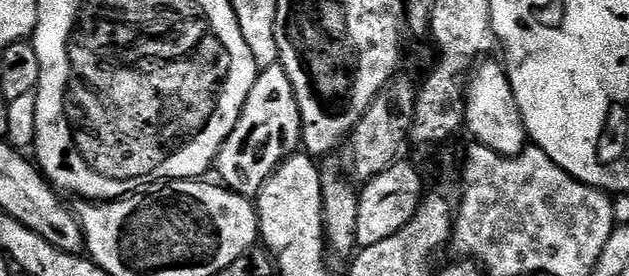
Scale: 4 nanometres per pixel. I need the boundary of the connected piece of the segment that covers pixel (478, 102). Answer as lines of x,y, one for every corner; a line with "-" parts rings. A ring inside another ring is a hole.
483,59
467,77
463,119
466,132
471,132
476,142
506,157
512,157
528,148
529,138
517,99
513,99
513,87
507,78
507,70
498,60

